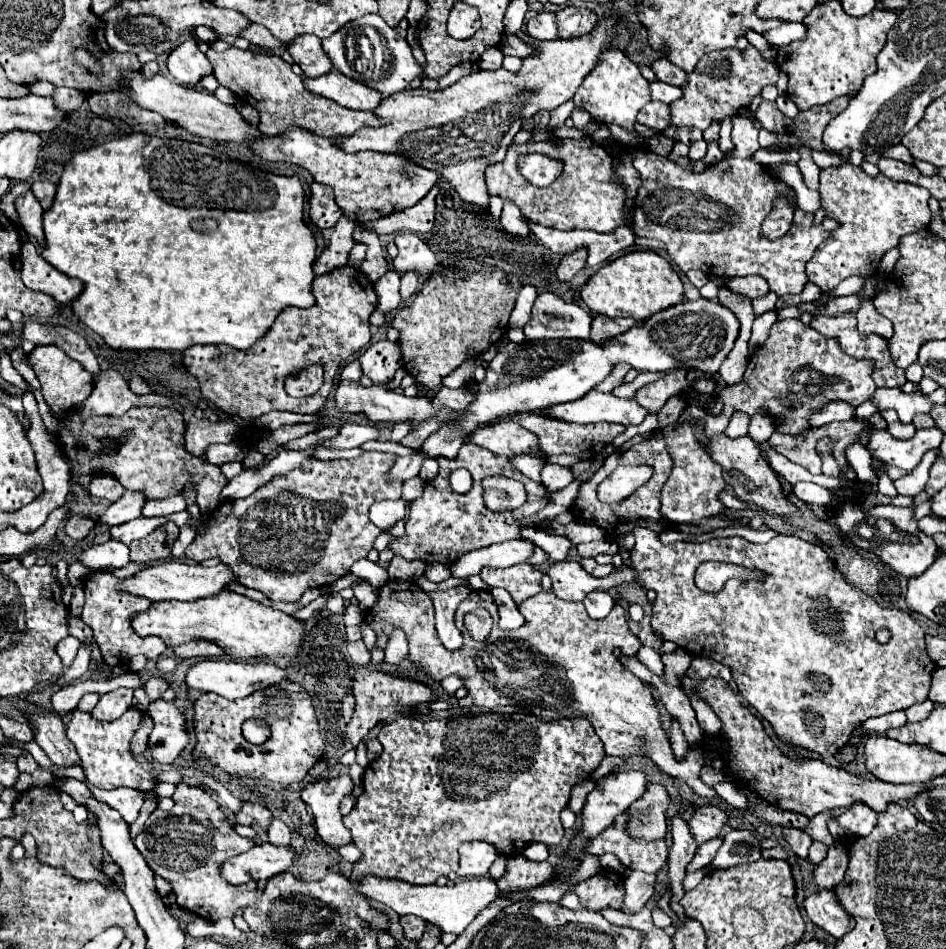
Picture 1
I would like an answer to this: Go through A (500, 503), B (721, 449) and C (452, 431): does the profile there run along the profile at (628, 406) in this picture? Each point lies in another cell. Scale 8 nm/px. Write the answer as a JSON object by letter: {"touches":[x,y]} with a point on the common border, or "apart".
{"A":"apart","B":"apart","C":{"touches":[553,404]}}

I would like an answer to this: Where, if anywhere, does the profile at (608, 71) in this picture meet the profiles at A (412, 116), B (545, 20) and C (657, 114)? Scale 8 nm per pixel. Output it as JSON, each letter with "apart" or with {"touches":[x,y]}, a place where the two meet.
{"A":{"touches":[590,72]},"B":"apart","C":{"touches":[640,109]}}

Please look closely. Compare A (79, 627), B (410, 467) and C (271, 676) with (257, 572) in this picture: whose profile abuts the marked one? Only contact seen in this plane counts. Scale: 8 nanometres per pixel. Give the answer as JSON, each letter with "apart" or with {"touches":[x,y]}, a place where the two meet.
{"A":"apart","B":{"touches":[388,471]},"C":"apart"}

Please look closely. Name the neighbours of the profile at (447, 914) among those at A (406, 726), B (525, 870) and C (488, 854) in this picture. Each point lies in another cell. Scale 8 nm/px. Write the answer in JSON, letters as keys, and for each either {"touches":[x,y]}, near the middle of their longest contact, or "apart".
{"A":{"touches":[394,879]},"B":{"touches":[499,886]},"C":{"touches":[473,877]}}

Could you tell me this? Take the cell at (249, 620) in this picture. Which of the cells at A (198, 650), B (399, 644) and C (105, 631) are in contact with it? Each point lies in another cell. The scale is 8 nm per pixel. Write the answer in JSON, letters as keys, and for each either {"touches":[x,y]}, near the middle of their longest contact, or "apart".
{"A":{"touches":[204,640]},"B":"apart","C":{"touches":[146,635]}}

